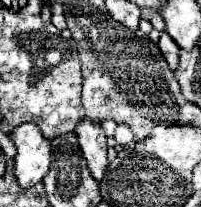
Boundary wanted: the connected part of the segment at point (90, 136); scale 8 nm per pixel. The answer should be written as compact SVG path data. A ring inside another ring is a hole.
M85 118L75 126L75 134L93 178L101 180L107 168L107 136L101 124Z

